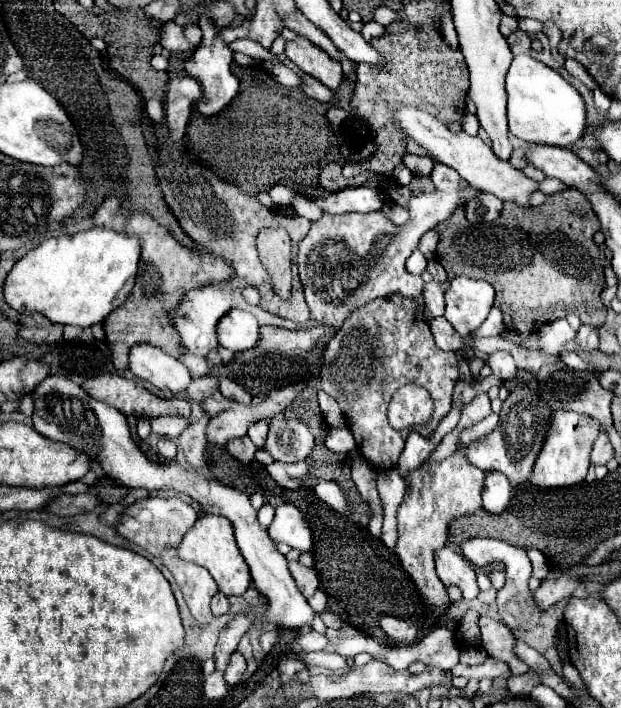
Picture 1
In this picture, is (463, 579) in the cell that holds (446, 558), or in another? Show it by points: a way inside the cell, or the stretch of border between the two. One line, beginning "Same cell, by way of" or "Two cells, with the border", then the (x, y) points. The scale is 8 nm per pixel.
Same cell, by way of (455, 567)

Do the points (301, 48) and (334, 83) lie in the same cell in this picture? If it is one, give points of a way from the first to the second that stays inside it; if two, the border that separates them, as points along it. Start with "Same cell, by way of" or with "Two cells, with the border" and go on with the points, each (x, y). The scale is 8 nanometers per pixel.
Same cell, by way of (317, 62)

